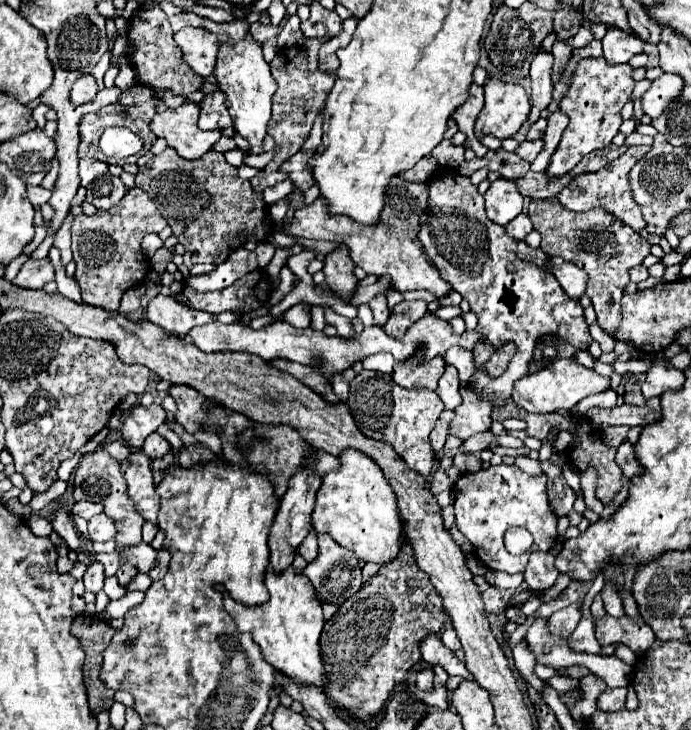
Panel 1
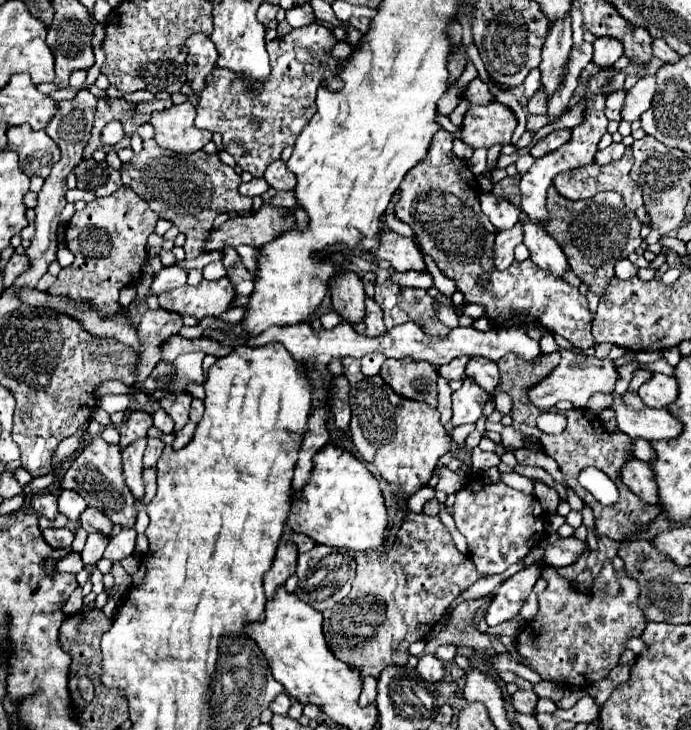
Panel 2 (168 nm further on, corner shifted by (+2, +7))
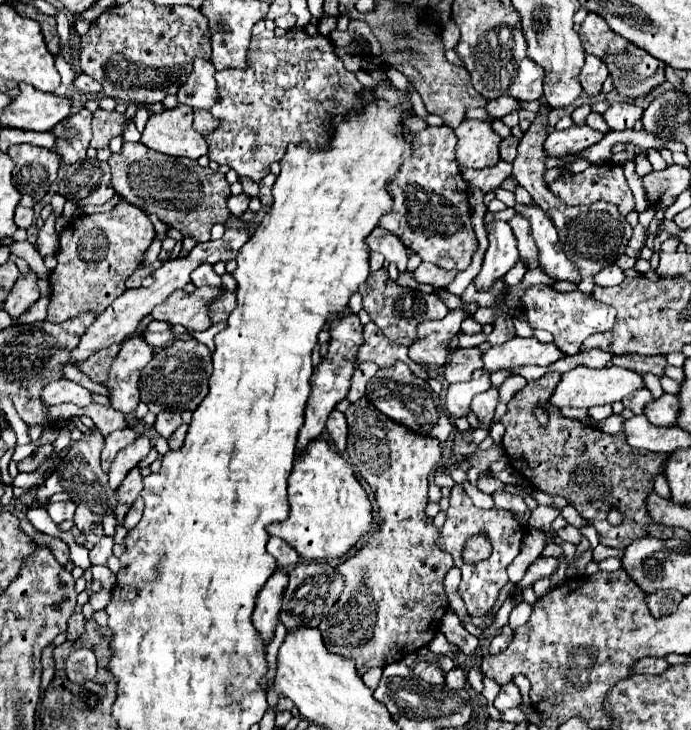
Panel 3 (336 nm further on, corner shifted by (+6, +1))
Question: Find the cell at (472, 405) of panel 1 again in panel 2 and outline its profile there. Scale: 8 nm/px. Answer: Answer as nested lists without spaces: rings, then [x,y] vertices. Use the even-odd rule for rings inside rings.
[[[470,377],[464,379],[464,385],[452,393],[452,425],[464,425],[464,423],[476,423],[482,417],[486,399],[490,395]]]

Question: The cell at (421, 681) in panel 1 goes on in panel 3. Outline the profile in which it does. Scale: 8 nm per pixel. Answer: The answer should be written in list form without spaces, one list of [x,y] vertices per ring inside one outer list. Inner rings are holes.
[[[420,661],[420,663],[416,663],[414,673],[416,673],[416,677],[420,677],[422,681],[426,681],[430,685],[442,685],[444,683],[444,671],[436,663]]]

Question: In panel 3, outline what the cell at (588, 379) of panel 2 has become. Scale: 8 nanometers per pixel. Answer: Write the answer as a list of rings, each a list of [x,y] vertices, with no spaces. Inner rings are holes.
[[[576,367],[568,373],[562,375],[562,381],[558,383],[550,403],[556,407],[594,407],[594,405],[604,405],[604,403],[616,403],[622,401],[626,395],[638,391],[644,387],[644,379],[640,373],[624,369],[624,367],[600,367],[600,369],[590,369],[590,367]]]

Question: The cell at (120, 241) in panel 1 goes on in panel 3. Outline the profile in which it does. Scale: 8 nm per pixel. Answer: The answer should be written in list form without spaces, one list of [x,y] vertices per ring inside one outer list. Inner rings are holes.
[[[120,201],[116,209],[108,213],[98,213],[98,215],[80,215],[68,223],[68,227],[60,235],[60,249],[56,253],[58,267],[50,273],[50,307],[48,307],[48,321],[50,323],[62,323],[70,317],[76,317],[78,313],[94,311],[100,315],[120,293],[126,291],[124,283],[126,279],[136,271],[136,267],[142,263],[144,251],[156,237],[154,225],[150,223],[148,215],[138,209],[136,205],[128,201]]]

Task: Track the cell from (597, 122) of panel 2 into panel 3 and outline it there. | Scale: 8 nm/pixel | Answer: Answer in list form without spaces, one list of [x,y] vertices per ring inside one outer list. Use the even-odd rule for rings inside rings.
[[[516,205],[516,211],[520,211],[524,217],[530,219],[532,235],[536,247],[540,249],[540,269],[556,281],[570,281],[578,285],[580,273],[576,273],[576,265],[572,265],[572,261],[568,261],[566,253],[560,249],[556,227],[548,219],[548,215],[536,205],[532,207]]]

